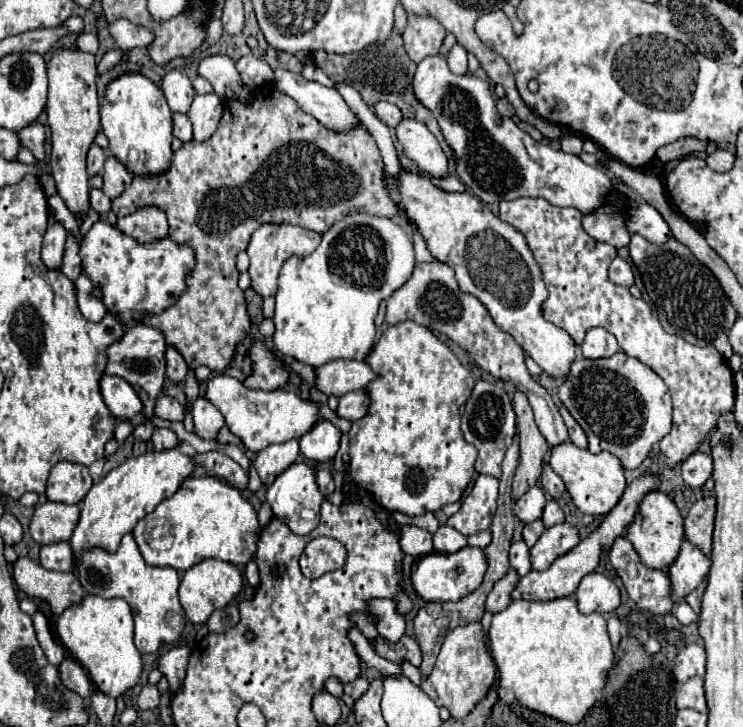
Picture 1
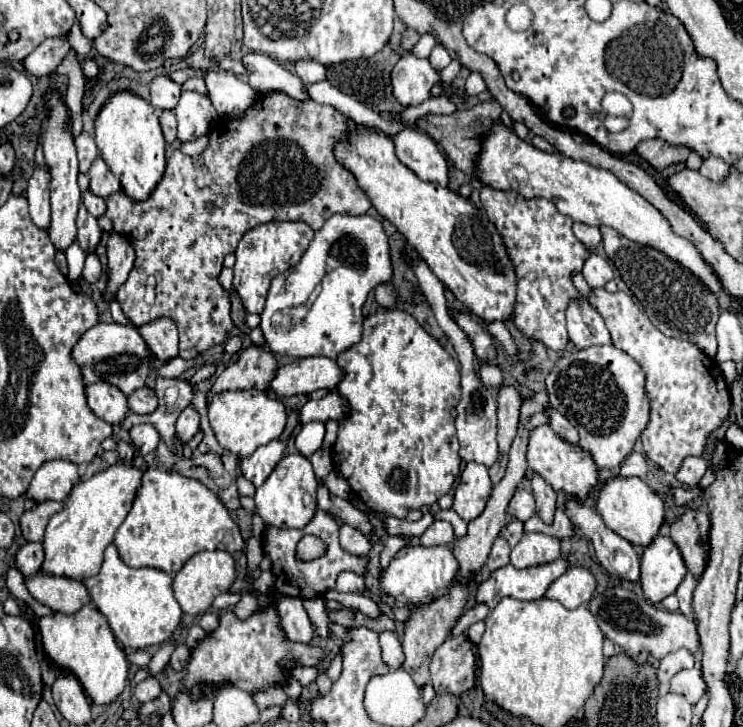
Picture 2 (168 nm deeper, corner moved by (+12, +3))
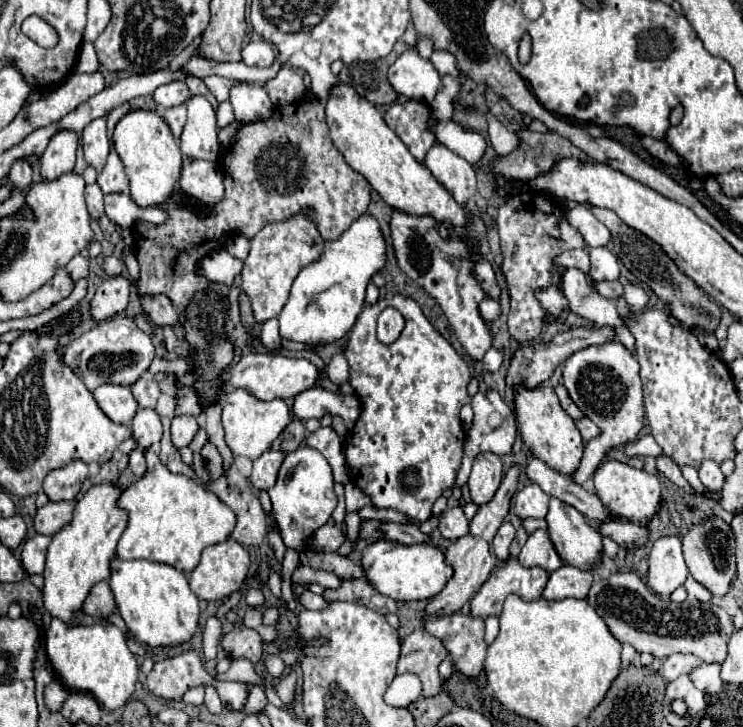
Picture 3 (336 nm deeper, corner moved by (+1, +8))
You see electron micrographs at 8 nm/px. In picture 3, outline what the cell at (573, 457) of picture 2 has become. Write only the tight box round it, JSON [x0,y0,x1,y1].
[515,383,583,475]

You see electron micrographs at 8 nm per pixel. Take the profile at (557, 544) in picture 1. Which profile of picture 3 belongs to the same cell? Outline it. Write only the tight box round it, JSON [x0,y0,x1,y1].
[519,529,563,573]

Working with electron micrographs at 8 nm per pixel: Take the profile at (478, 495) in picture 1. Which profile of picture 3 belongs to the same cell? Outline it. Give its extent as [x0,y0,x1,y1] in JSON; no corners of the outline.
[469,453,503,505]

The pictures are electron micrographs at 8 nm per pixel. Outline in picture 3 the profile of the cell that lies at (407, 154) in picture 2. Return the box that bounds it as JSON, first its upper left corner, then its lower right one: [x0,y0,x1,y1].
[425,145,477,205]

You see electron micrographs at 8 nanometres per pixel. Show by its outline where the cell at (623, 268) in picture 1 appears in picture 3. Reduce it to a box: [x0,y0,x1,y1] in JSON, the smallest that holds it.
[589,247,619,283]

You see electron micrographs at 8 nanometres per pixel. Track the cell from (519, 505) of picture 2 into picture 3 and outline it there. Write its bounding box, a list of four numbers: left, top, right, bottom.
[515,483,549,519]

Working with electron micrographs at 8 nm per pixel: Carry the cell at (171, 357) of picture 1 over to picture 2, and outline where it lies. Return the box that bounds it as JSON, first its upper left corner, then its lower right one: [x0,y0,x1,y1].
[138,318,178,364]

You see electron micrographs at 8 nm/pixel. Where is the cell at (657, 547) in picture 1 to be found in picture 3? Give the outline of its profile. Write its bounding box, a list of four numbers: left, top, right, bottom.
[593,459,661,521]

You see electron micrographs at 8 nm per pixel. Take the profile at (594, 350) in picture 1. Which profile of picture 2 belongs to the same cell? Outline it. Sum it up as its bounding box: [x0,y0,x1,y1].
[566,300,610,348]

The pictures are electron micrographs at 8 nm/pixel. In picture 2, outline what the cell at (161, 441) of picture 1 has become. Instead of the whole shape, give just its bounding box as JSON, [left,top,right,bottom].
[130,424,160,454]

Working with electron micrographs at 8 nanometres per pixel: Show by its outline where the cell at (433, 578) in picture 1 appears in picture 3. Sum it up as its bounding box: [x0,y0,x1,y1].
[361,539,453,601]

